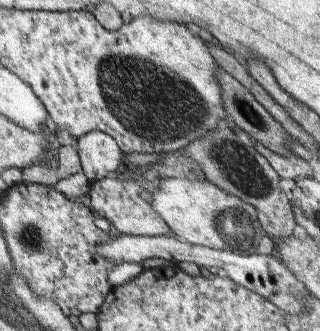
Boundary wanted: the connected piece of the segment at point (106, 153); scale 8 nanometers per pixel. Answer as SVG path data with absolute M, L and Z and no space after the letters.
M91 131L78 139L76 145L82 172L92 181L113 177L122 170L123 150L112 136L103 131Z

